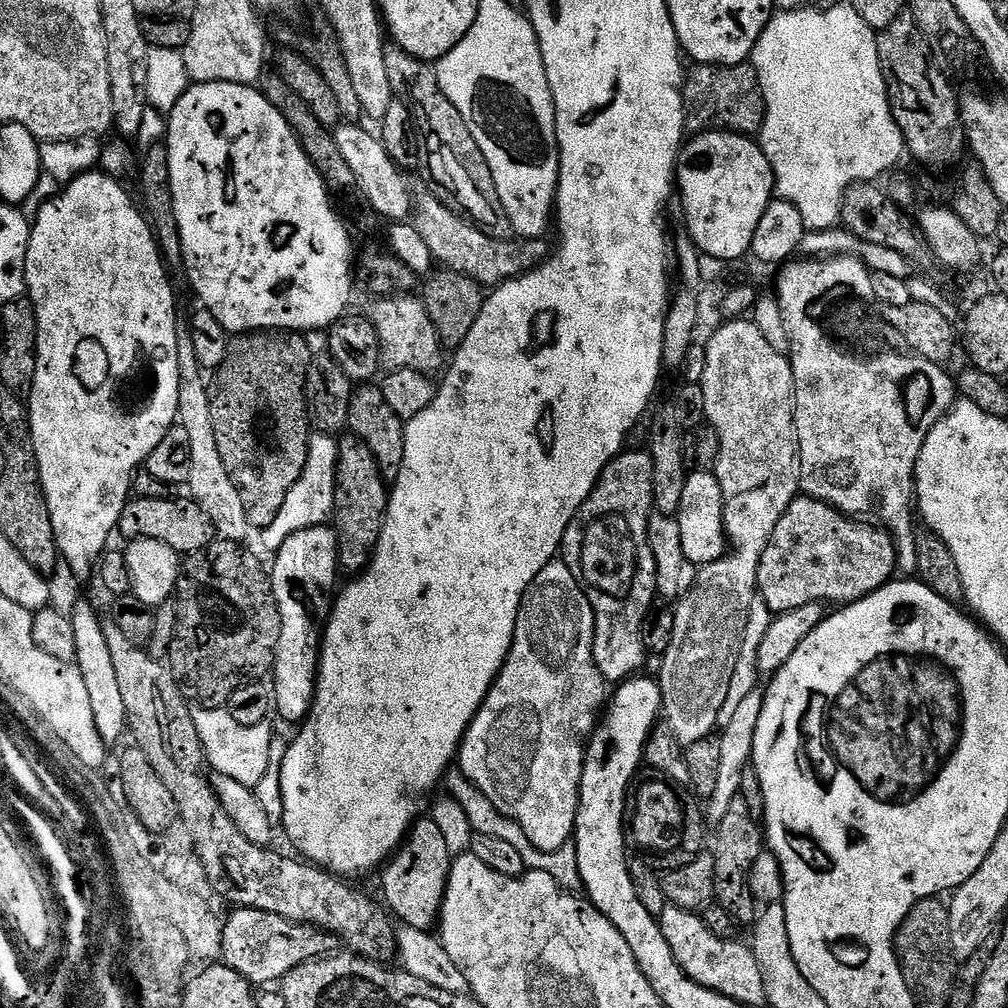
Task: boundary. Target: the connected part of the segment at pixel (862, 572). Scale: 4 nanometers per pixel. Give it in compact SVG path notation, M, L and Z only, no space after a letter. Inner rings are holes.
M801 494L788 507L786 514L778 518L778 526L774 526L774 534L760 559L756 587L759 599L764 600L773 614L779 614L811 604L828 606L853 604L855 600L866 598L883 584L889 583L897 572L896 541L883 527L846 516L843 512L812 496Z

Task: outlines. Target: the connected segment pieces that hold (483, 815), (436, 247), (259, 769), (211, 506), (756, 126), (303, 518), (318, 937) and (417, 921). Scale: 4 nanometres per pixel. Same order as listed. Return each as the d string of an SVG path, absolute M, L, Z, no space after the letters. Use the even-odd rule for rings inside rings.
M459 770L449 771L446 776L446 788L447 784L449 790L452 791L449 792L451 799L456 800L458 806L462 806L462 810L466 810L466 818L470 818L470 826L476 836L498 838L502 842L507 842L510 846L517 848L519 854L522 854L525 865L529 869L537 872L549 872L560 883L561 888L573 894L581 891L582 885L578 874L575 847L565 846L556 852L538 850L538 846L534 846L534 842L530 842L530 838L526 838L522 826L518 826L518 822L502 815L494 806L494 802L490 802L490 798L486 798L486 794L482 794L482 790L478 790L475 782L468 779L463 772Z
M424 186L416 188L414 192L414 227L422 242L426 242L437 265L450 272L461 272L481 286L499 286L507 280L516 280L539 267L550 254L550 246L548 248L546 240L542 238L499 240L482 234L482 230L452 212Z
M192 708L194 726L198 730L198 738L204 747L204 758L207 767L217 776L234 778L234 782L242 782L242 786L255 789L263 780L270 765L271 740L274 732L268 724L258 726L238 726L234 718L224 708Z
M181 326L178 330L178 370L180 385L174 394L174 400L180 411L178 423L190 434L190 478L187 487L192 488L191 499L206 510L212 525L223 539L247 541L250 525L246 510L242 506L236 484L222 462L222 454L218 454L218 438L214 438L214 422L210 414L210 384L206 379L206 369L198 362L198 354L194 354L192 329L188 326Z
M693 63L691 67L682 80L685 129L692 134L734 132L738 136L755 137L764 125L764 95L751 63Z
M313 431L308 437L308 457L306 466L294 482L290 494L286 494L286 502L282 502L282 510L278 510L278 518L266 529L263 529L264 548L271 554L279 553L280 547L296 532L307 528L319 528L329 523L336 506L336 471L338 470L338 454L340 445L335 435Z
M237 907L232 912L222 925L221 959L254 986L277 983L309 960L339 955L346 944L332 932L322 931L312 924L296 924L269 911Z
M431 818L417 820L406 837L406 843L396 849L382 868L387 911L404 920L400 922L407 927L431 929L440 918L453 859L450 850L446 850L444 835L438 831L435 822Z

